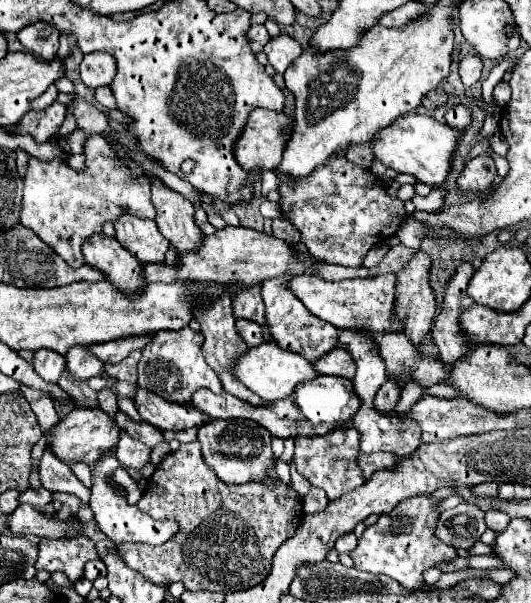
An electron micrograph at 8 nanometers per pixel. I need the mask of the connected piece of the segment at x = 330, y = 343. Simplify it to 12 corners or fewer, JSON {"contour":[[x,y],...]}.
{"contour":[[289,274],[261,282],[277,346],[313,364],[337,346],[329,322],[287,288]]}

